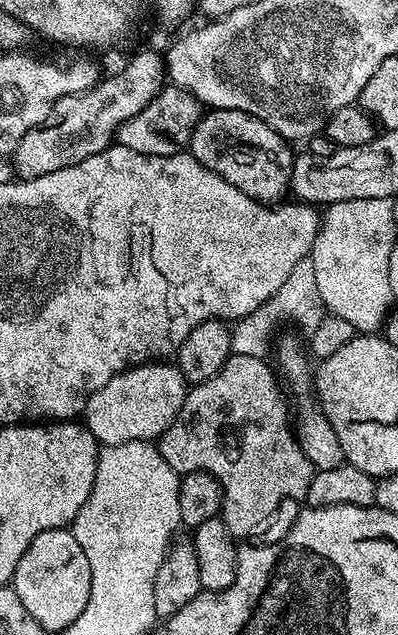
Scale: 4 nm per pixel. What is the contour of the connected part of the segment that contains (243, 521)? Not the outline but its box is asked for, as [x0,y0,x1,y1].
[158,355,314,538]

